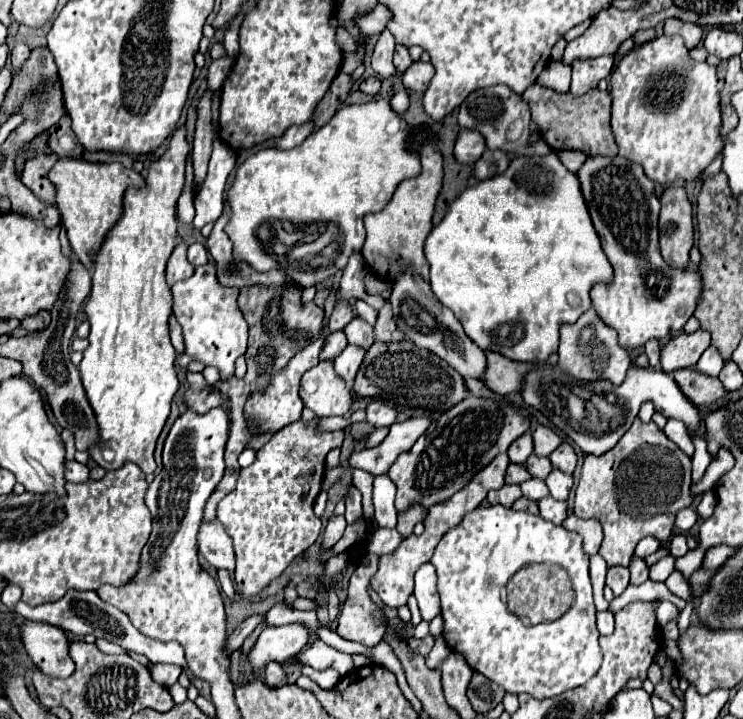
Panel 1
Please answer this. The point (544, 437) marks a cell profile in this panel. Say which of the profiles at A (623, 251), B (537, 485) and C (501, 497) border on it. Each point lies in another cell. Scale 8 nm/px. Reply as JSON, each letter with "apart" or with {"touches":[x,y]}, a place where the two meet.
{"A":"apart","B":"apart","C":"apart"}

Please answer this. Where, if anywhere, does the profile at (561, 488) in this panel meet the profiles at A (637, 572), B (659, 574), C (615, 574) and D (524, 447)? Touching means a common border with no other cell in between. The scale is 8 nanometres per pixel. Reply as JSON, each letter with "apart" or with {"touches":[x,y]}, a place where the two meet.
{"A":"apart","B":"apart","C":"apart","D":"apart"}

